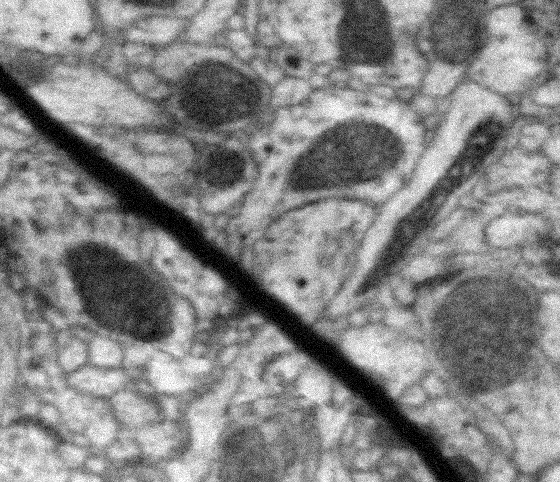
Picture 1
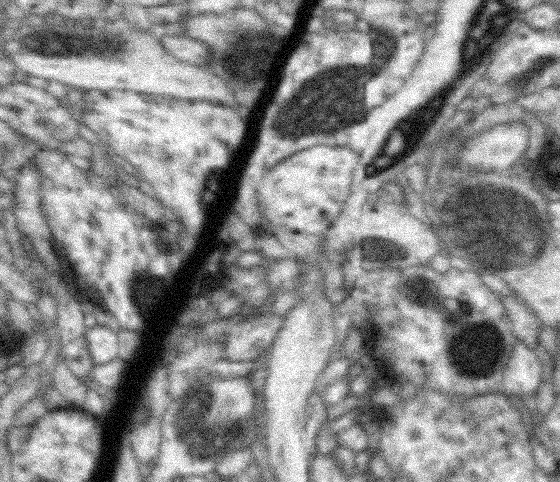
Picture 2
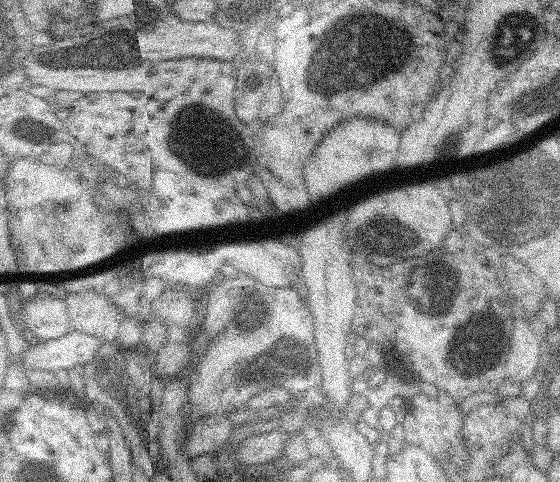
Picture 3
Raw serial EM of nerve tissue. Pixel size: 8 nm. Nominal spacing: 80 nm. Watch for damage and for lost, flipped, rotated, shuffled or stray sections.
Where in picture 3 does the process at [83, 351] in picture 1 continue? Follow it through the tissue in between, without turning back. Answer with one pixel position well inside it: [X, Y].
[47, 320]

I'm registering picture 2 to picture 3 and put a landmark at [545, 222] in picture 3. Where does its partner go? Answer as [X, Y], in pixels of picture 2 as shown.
[529, 251]

